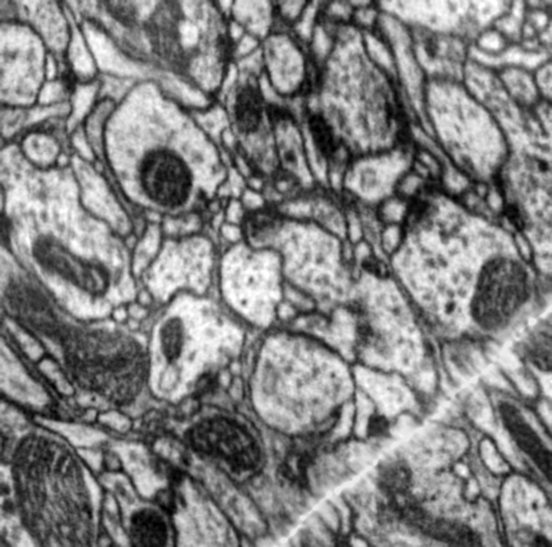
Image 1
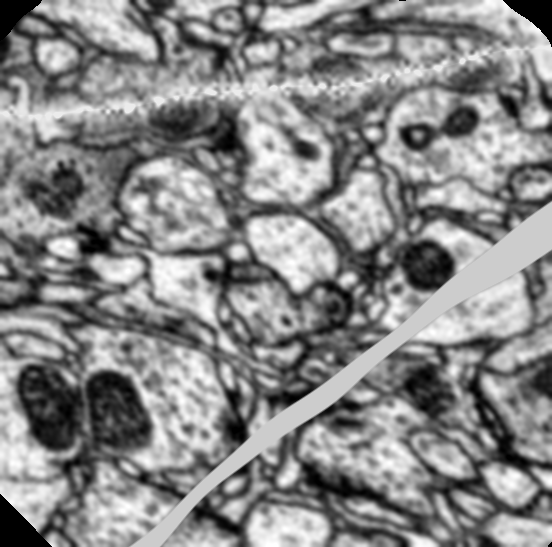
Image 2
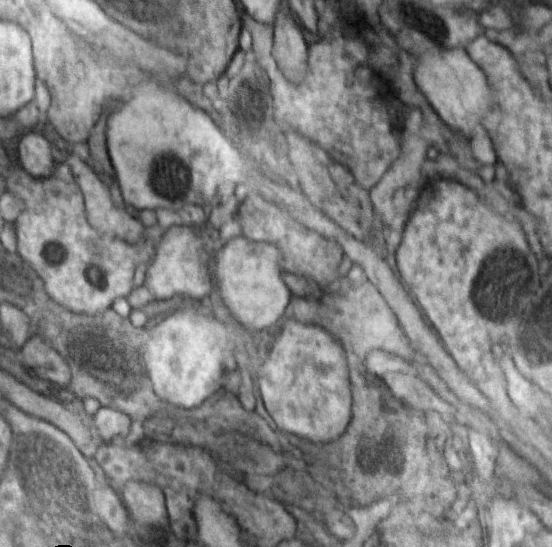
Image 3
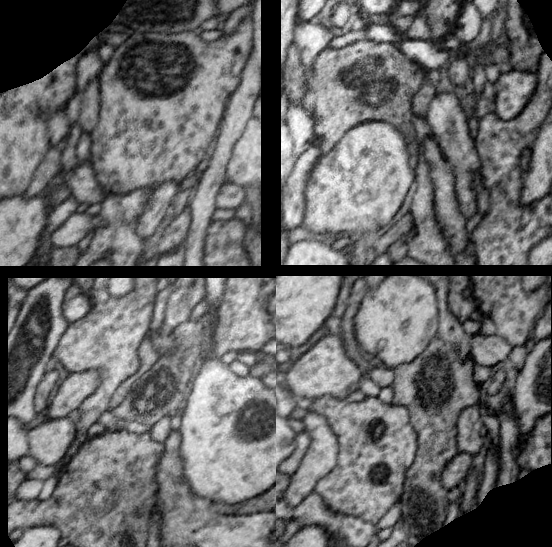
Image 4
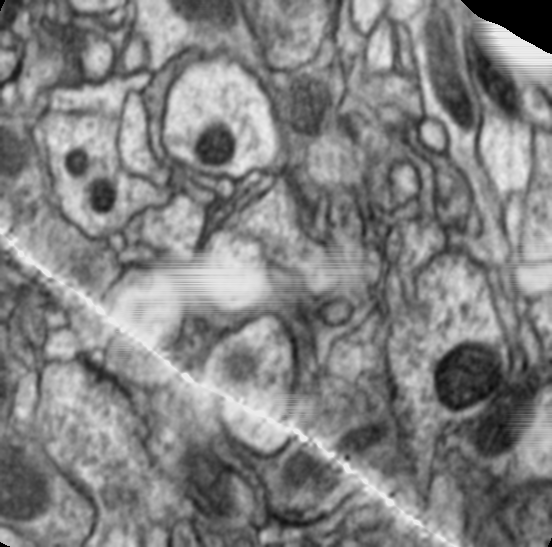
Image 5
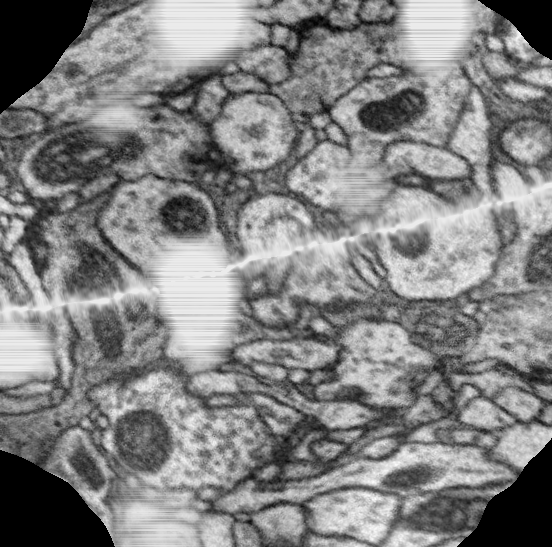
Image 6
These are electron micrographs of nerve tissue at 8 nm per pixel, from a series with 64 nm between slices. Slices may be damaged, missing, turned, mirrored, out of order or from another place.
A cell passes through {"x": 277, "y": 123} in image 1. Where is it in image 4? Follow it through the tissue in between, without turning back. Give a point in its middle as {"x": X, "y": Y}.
{"x": 188, "y": 290}

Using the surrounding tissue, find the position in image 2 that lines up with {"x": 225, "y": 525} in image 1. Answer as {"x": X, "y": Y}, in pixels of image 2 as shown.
{"x": 116, "y": 51}

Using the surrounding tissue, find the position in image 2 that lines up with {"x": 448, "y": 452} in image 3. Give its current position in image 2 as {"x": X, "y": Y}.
{"x": 17, "y": 249}

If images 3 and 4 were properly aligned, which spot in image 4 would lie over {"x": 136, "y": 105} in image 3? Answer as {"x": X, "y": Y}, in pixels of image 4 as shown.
{"x": 209, "y": 491}

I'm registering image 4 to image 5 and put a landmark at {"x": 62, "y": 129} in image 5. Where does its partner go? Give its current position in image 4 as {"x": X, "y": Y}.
{"x": 373, "y": 505}

